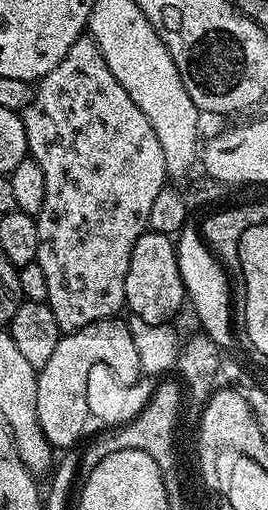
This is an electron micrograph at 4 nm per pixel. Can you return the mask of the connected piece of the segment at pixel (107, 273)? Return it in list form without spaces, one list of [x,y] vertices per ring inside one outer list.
[[[82,36],[74,40],[74,44],[70,44],[70,52],[66,52],[66,56],[62,56],[58,65],[50,68],[50,72],[46,72],[46,76],[42,76],[35,83],[32,99],[22,112],[22,117],[26,128],[29,155],[36,161],[38,168],[42,168],[42,176],[46,176],[46,200],[42,200],[42,212],[35,215],[38,228],[36,263],[46,275],[47,304],[54,312],[54,320],[58,320],[58,328],[62,332],[71,332],[101,322],[103,318],[116,318],[119,310],[123,311],[126,306],[124,293],[126,272],[130,268],[130,252],[134,252],[134,244],[138,244],[140,237],[148,230],[150,207],[154,204],[158,192],[162,192],[168,178],[166,160],[162,160],[162,144],[158,144],[158,136],[154,136],[154,128],[150,128],[150,120],[146,120],[142,108],[138,108],[138,104],[130,100],[126,88],[122,88],[122,84],[114,80],[114,72],[106,68],[106,60],[98,44],[90,36]]]

